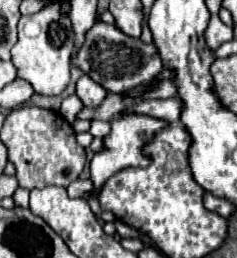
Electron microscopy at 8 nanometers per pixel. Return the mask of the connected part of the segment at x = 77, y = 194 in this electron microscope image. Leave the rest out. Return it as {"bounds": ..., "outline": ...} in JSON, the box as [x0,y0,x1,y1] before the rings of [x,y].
{"bounds":[66,180,92,198],"outline":[[[74,180],[66,190],[68,190],[70,198],[82,198],[86,192],[92,190],[92,182],[90,180]]]}

